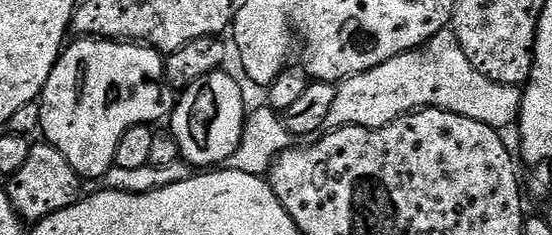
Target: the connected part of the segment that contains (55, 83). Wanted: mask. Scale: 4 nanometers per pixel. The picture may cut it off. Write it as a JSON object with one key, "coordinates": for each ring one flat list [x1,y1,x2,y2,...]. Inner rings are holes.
{"coordinates":[[79,37,71,41,58,56,58,63,52,68,46,86,42,90,40,105,42,124,40,134,45,141,64,152,64,160,83,179,105,179,106,173,115,166,116,147,120,136,128,128,143,124,155,124,166,114,166,97,172,94,166,80,166,64,163,55,153,46,135,44,130,40,107,40,105,38]]}

